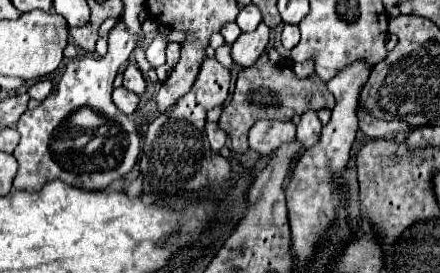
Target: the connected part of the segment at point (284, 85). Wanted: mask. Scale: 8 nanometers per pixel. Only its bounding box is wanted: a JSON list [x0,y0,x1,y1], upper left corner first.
[219,52,335,152]

